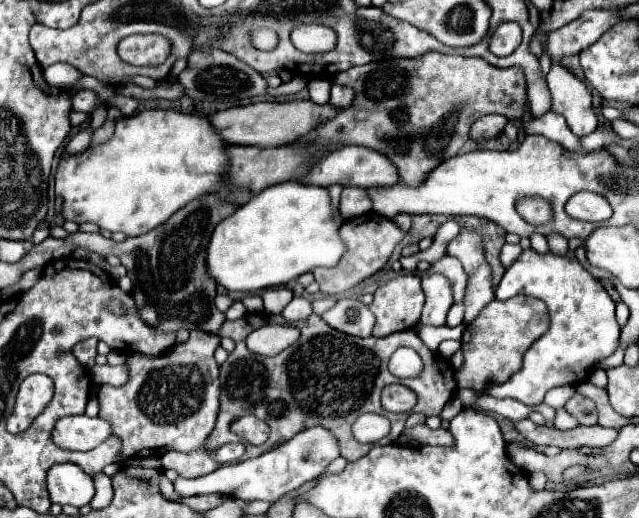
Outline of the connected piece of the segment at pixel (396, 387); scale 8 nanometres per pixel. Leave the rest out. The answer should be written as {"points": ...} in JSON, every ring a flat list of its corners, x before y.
{"points":[[389,384,383,388,381,404,389,412,409,412,415,402,417,400,413,396,413,390,409,390,403,384]]}

